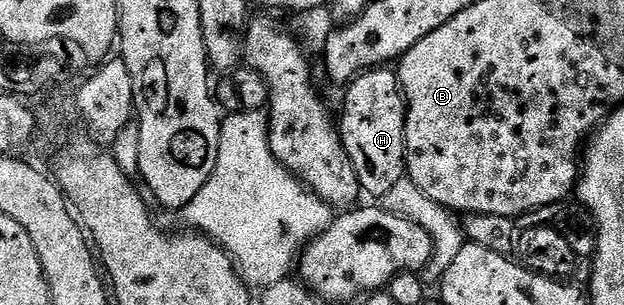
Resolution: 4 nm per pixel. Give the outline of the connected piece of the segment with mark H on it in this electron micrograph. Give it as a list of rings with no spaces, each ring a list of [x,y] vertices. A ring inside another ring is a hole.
[[[386,66],[376,67],[356,75],[346,91],[343,116],[337,119],[339,139],[349,161],[353,161],[360,188],[366,194],[368,191],[371,195],[382,197],[397,181],[404,179],[407,170],[407,101],[399,86],[399,76]]]

